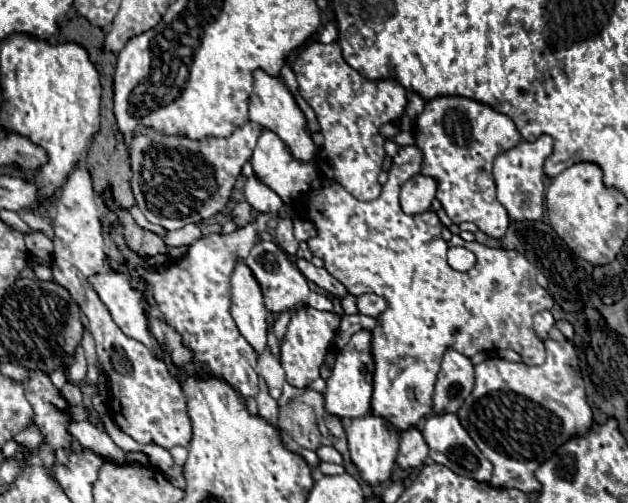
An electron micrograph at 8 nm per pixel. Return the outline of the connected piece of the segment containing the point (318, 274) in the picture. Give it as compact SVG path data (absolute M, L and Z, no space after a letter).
M297 259L297 267L299 267L299 271L301 271L309 281L313 281L317 287L325 289L327 293L331 293L331 295L335 295L335 297L339 297L339 299L347 297L345 285L339 283L339 281L337 281L333 275L329 275L325 269L317 269L313 263L309 263L309 261L305 261L305 259Z

